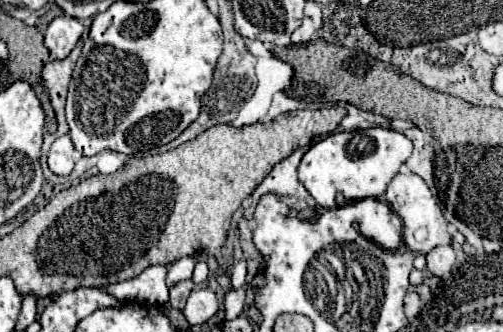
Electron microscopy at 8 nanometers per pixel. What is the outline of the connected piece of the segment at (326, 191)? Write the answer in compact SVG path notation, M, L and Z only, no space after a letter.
M371 127L367 131L333 133L317 141L299 163L299 181L311 193L311 197L325 209L341 207L351 201L367 197L383 197L393 175L409 159L413 151L411 139L403 133L383 127Z

